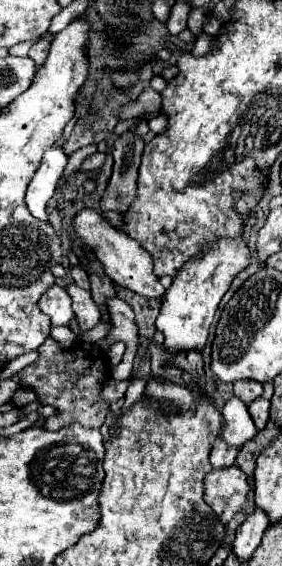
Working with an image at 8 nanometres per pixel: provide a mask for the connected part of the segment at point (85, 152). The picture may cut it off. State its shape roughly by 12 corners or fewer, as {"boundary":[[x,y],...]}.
{"boundary":[[96,144],[82,147],[68,158],[68,164],[59,180],[62,188],[67,177],[78,170],[88,157],[97,152]]}

